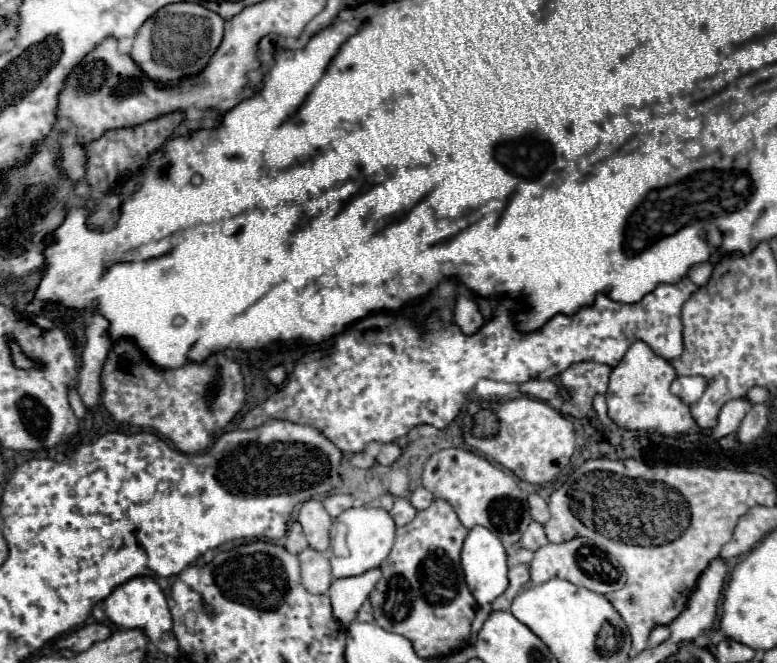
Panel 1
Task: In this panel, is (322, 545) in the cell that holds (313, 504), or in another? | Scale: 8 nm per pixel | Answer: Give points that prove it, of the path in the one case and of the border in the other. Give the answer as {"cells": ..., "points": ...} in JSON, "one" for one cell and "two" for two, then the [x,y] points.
{"cells":"one","points":[[320,525]]}

